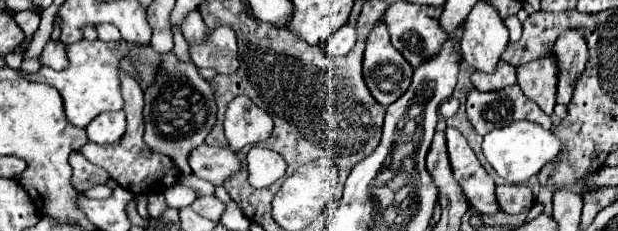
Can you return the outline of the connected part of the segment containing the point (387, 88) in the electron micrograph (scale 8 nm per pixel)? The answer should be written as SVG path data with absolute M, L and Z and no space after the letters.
M377 21L371 35L367 37L367 47L365 47L365 55L363 55L363 79L371 91L371 95L381 103L381 105L391 105L393 101L397 101L411 85L411 77L413 77L413 67L411 63L391 45L391 37L387 31L385 21Z

